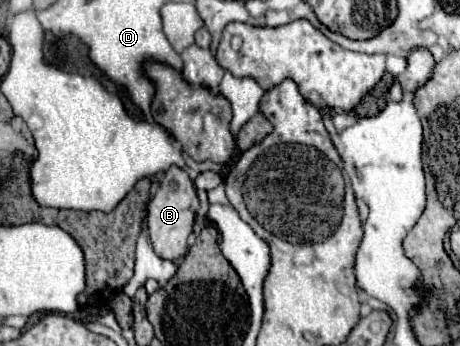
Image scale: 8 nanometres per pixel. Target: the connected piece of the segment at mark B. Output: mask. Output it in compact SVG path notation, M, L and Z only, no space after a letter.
M170 167L166 171L164 179L160 181L158 191L148 201L148 213L146 213L150 241L152 241L154 251L156 251L158 257L162 257L162 259L180 259L180 257L186 255L188 237L192 233L196 209L198 209L198 195L196 195L192 179L180 167Z

